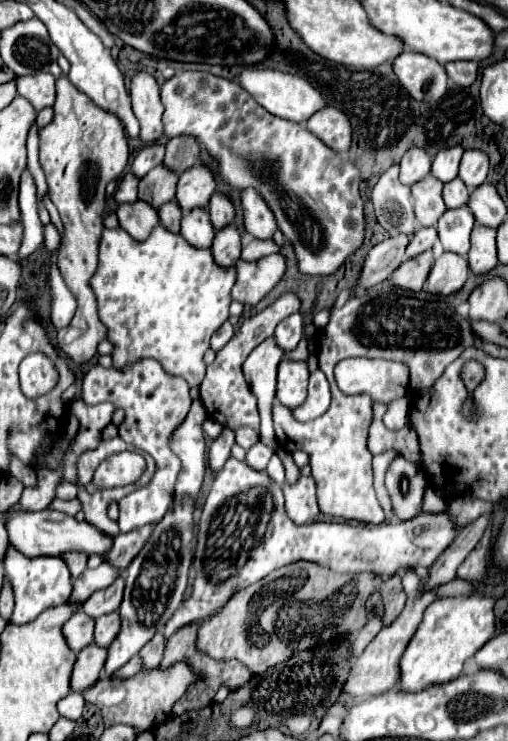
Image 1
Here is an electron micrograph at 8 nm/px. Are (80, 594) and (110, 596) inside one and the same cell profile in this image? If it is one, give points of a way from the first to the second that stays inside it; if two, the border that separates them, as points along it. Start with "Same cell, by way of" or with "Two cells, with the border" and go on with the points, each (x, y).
Two cells, with the border (80, 607), (83, 606), (83, 603), (93, 593), (109, 587), (122, 574)

